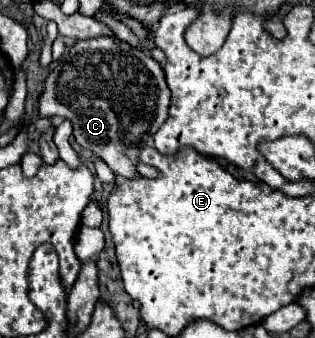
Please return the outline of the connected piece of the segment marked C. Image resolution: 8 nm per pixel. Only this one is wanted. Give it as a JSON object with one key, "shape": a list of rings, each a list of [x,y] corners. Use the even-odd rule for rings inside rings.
{"shape":[[[95,37],[77,41],[65,61],[51,67],[39,99],[39,115],[69,119],[81,147],[101,157],[117,177],[133,179],[139,175],[135,163],[141,143],[165,123],[169,101],[165,73],[151,55],[115,37]]]}

